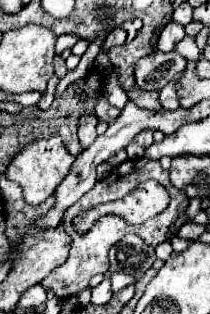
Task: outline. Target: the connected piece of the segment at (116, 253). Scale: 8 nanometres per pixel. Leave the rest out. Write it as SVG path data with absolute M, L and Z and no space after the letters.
M127 234L119 244L109 250L113 292L135 284L153 266L155 258L157 256L151 246L147 246L139 236Z

